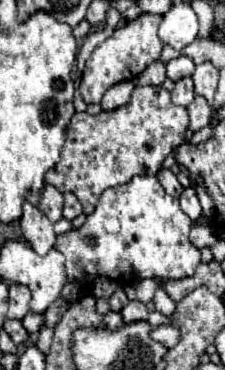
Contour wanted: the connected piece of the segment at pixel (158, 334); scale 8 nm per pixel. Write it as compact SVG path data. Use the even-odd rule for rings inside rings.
M161 325L150 333L153 340L162 342L167 348L175 347L180 341L180 332L172 326Z

